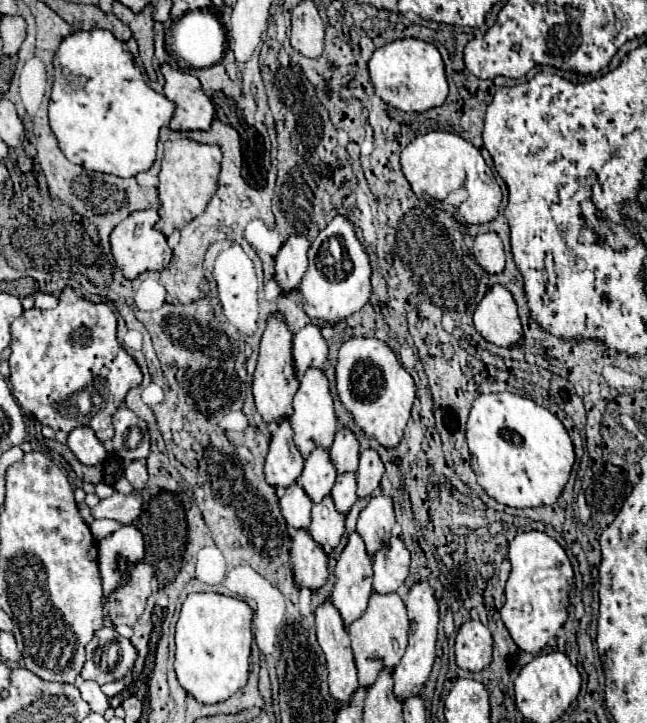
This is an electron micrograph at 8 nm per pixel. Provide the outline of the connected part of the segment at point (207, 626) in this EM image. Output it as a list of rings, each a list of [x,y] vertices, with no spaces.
[[[219,593],[187,595],[177,621],[175,673],[181,687],[201,703],[219,703],[235,695],[249,677],[251,657],[251,607]]]

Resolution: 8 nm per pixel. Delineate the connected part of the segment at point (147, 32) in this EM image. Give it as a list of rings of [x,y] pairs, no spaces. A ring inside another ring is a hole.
[[[115,1],[113,3],[113,13],[131,27],[133,37],[137,39],[139,45],[139,53],[145,65],[145,71],[149,75],[151,81],[157,79],[157,73],[153,69],[153,7],[145,7],[145,11],[141,11],[139,15],[135,15],[133,11],[129,11],[123,3]]]

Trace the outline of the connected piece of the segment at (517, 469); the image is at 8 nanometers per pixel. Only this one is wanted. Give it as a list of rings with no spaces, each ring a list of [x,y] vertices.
[[[489,393],[475,399],[467,421],[467,443],[473,459],[477,459],[477,483],[497,503],[519,509],[553,505],[559,499],[575,463],[575,449],[563,423],[533,399],[513,393]]]

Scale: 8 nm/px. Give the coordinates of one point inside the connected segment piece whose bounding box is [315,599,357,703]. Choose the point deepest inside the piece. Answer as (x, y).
(332, 635)

